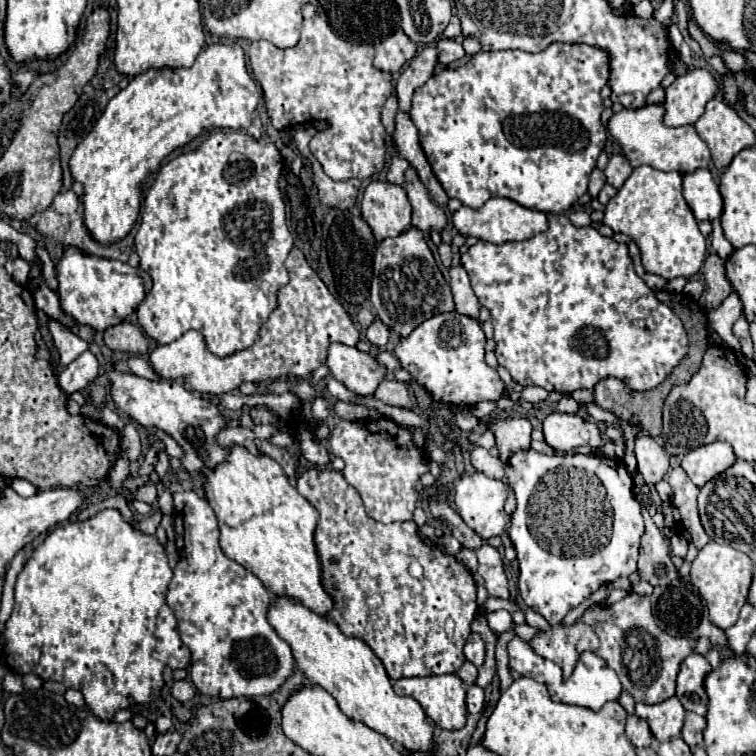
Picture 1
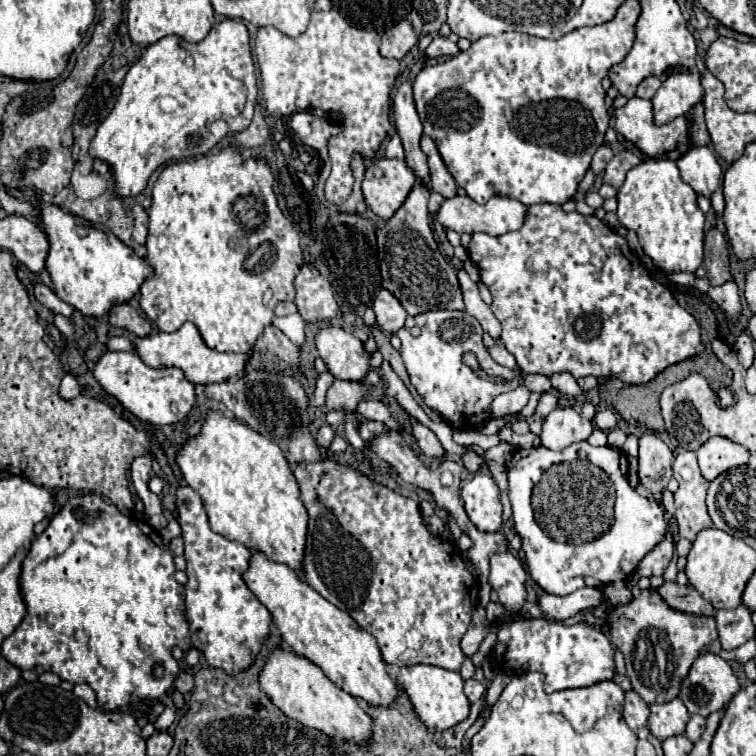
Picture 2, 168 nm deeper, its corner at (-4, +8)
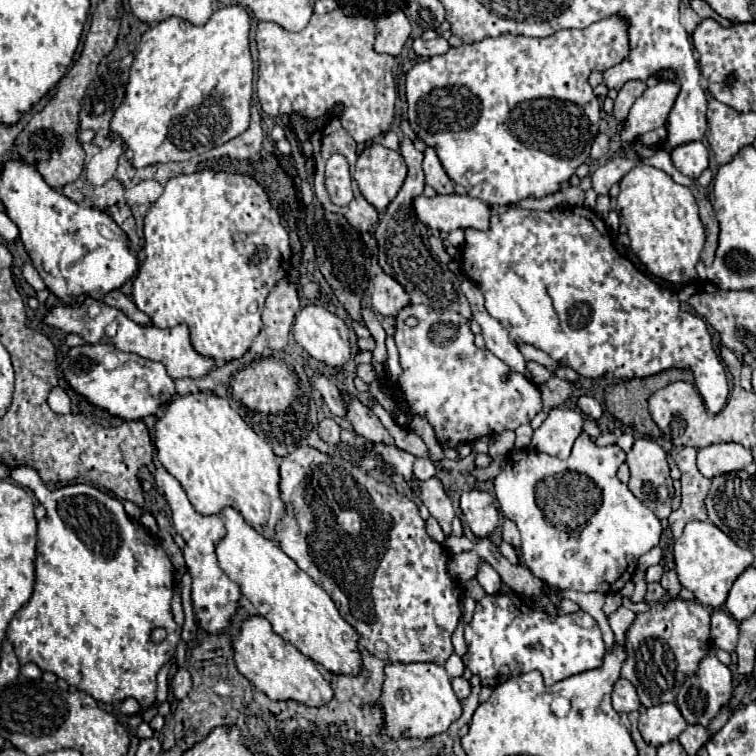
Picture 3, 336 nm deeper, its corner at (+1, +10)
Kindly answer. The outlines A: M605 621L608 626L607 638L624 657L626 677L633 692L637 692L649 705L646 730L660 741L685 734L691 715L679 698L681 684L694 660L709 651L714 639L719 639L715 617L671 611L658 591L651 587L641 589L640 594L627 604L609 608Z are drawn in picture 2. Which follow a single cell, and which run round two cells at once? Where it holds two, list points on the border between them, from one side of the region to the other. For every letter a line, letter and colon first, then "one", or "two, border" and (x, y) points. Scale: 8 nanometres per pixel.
A: two, border (678, 696), (676, 695), (662, 703), (654, 702), (648, 704)

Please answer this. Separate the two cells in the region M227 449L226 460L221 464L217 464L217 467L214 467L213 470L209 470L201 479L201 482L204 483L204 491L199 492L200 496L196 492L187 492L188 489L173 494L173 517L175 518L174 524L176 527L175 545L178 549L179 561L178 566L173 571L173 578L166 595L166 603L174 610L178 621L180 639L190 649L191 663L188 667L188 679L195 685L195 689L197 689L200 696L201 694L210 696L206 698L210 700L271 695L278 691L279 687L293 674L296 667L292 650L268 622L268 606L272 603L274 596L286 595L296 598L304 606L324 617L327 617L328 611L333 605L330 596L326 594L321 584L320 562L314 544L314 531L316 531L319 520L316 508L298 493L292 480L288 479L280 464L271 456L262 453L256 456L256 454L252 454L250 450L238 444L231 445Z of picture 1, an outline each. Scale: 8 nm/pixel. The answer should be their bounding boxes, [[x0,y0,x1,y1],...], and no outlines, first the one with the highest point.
[[201,444,333,617],[166,492,296,699]]

